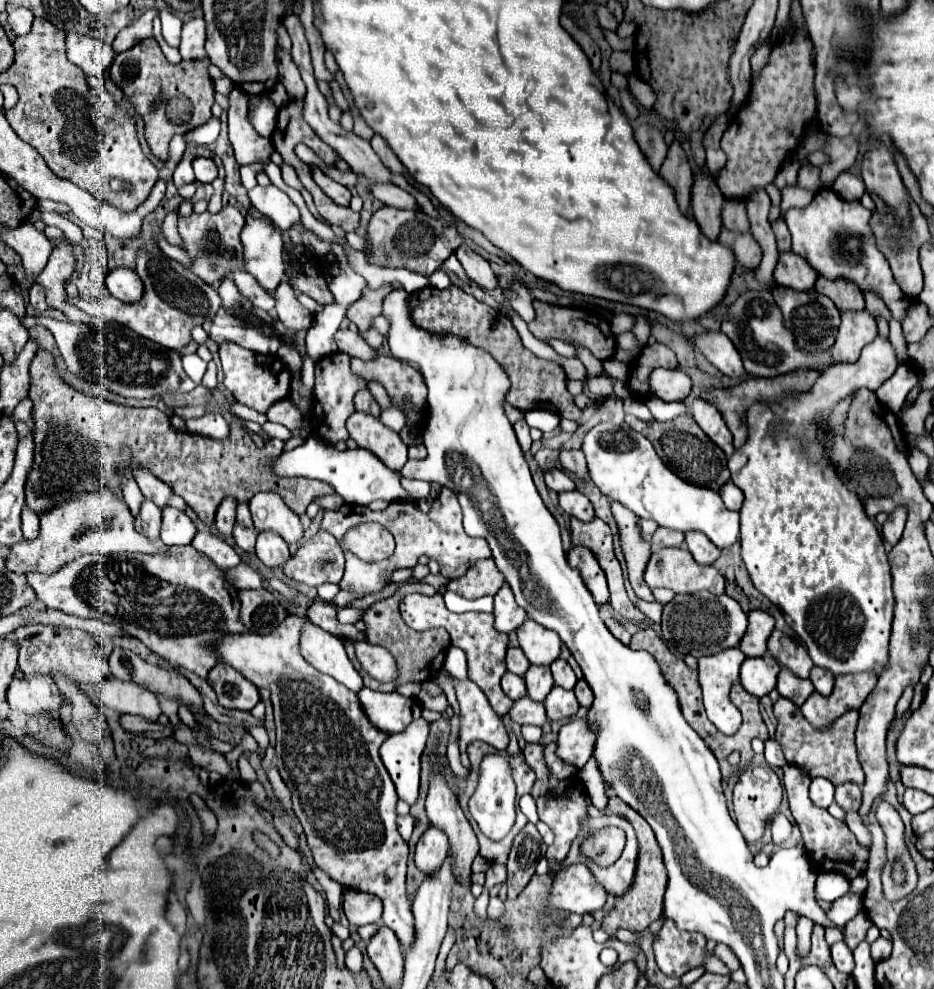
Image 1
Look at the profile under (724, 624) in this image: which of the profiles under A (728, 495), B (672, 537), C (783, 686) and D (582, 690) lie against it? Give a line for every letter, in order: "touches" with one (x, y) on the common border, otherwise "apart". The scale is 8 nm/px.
A: apart
B: apart
C: apart
D: apart

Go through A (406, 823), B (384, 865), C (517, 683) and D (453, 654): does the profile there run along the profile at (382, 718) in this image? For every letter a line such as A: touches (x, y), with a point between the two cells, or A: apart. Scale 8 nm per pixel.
A: apart
B: touches (368, 717)
C: apart
D: apart

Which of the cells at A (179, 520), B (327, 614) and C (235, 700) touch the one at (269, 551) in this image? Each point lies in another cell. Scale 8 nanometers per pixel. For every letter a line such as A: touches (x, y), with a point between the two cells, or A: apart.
A: apart
B: apart
C: apart

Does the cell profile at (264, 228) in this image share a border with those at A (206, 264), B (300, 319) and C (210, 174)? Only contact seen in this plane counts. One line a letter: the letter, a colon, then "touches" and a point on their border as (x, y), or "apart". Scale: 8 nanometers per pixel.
A: touches (241, 243)
B: touches (278, 284)
C: apart

